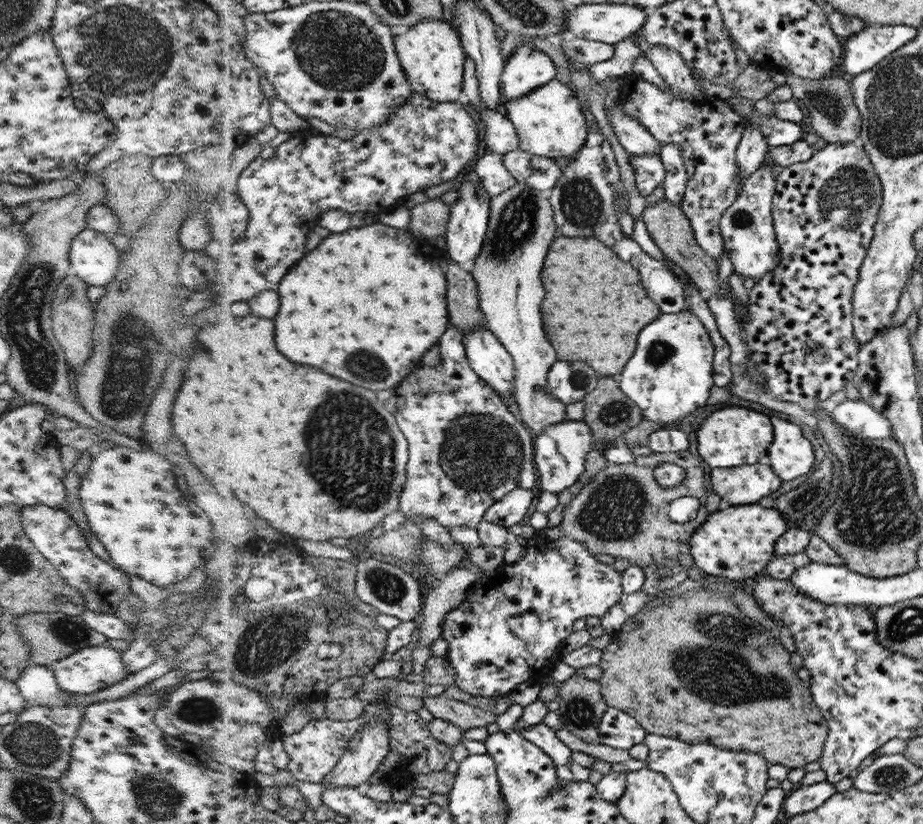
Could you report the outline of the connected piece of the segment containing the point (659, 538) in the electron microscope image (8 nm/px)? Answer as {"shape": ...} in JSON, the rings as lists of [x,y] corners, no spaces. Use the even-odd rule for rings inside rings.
{"shape":[[[689,451],[637,456],[634,464],[609,463],[566,505],[559,525],[563,536],[573,537],[594,555],[611,554],[615,558],[627,558],[630,564],[642,568],[661,559],[677,559],[681,552],[690,551],[694,530],[708,519],[704,504],[708,496],[700,464],[702,462]],[[660,463],[684,468],[686,477],[674,487],[660,486],[653,474]],[[683,496],[698,498],[698,514],[687,523],[672,522],[667,518],[667,506]]]}

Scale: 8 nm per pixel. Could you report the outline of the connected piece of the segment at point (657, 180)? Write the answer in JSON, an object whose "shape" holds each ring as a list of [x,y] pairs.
{"shape":[[[648,154],[648,156],[631,156],[635,183],[640,196],[649,198],[652,192],[662,186],[665,179],[665,165],[660,156]]]}

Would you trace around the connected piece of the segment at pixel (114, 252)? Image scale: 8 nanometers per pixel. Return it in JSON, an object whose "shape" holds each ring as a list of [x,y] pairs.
{"shape":[[[86,227],[71,242],[69,250],[71,271],[88,285],[106,288],[120,264],[120,251],[104,233]]]}

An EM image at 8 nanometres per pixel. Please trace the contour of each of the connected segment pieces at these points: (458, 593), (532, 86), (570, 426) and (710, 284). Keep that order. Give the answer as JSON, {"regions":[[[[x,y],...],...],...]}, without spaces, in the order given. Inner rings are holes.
{"regions":[[[[461,567],[454,568],[448,576],[442,578],[439,583],[439,586],[432,588],[429,591],[425,603],[424,611],[422,616],[419,619],[419,622],[422,624],[420,628],[416,628],[411,635],[411,642],[406,646],[401,647],[396,652],[393,653],[391,658],[393,660],[404,660],[406,661],[406,667],[409,667],[406,671],[412,672],[413,670],[413,650],[416,647],[430,647],[436,640],[440,640],[444,636],[444,620],[448,618],[448,614],[452,610],[460,607],[466,600],[466,596],[470,593],[476,585],[480,582],[479,578],[473,572],[470,572],[470,568]]],[[[531,44],[516,47],[502,75],[504,102],[514,101],[549,83],[556,76],[556,65],[548,54]]],[[[564,420],[551,424],[536,440],[536,461],[540,469],[541,490],[560,494],[568,487],[575,485],[578,477],[584,472],[586,455],[593,449],[595,437],[590,425],[582,421]]],[[[665,199],[652,201],[652,206],[644,208],[641,218],[656,246],[664,252],[666,258],[675,262],[688,274],[691,281],[699,288],[700,294],[709,298],[712,294],[726,294],[728,292],[730,285],[720,280],[718,260],[710,256],[701,247],[696,232],[693,230],[692,221],[685,215],[684,210],[679,205]]]]}

